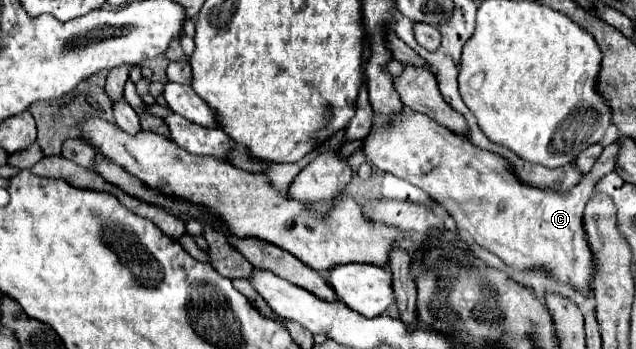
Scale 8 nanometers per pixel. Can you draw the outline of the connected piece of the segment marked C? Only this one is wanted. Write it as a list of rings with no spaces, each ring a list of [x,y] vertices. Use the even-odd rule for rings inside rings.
[[[397,113],[391,119],[377,123],[373,121],[369,135],[363,139],[361,151],[367,161],[385,173],[393,173],[415,187],[423,189],[435,203],[445,207],[445,211],[453,217],[459,231],[469,233],[477,245],[489,249],[499,255],[507,265],[515,269],[531,269],[545,267],[555,279],[573,283],[577,289],[587,291],[593,281],[593,257],[583,231],[583,209],[585,197],[581,183],[573,187],[569,193],[559,195],[535,187],[527,187],[519,183],[519,179],[507,169],[507,161],[491,151],[483,151],[467,141],[465,135],[453,133],[447,127],[435,123],[431,117],[423,113]]]

